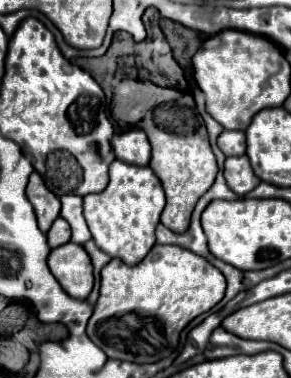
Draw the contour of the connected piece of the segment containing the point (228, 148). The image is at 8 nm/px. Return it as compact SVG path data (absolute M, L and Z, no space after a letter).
M223 131L217 139L217 145L227 157L243 155L245 153L245 133L243 131Z

